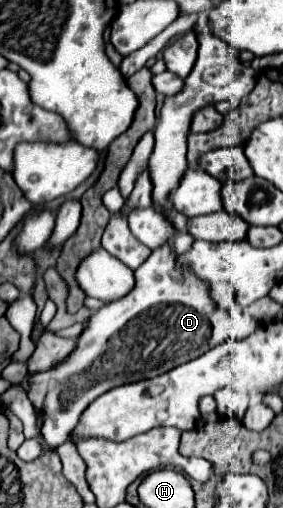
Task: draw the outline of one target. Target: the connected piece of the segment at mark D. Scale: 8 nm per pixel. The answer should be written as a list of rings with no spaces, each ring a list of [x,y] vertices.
[[[171,240],[159,246],[159,250],[153,250],[151,256],[135,270],[135,288],[127,296],[105,304],[89,318],[85,332],[79,336],[75,352],[67,360],[49,372],[27,376],[21,386],[27,390],[33,406],[43,412],[43,438],[49,446],[55,448],[71,438],[81,414],[97,396],[121,384],[165,374],[183,362],[199,358],[229,338],[247,338],[251,332],[255,332],[255,328],[257,322],[243,310],[221,312],[213,298],[207,294],[207,282],[199,282],[199,278],[195,278],[195,274],[187,274],[187,270],[179,270],[179,260],[173,252]]]

